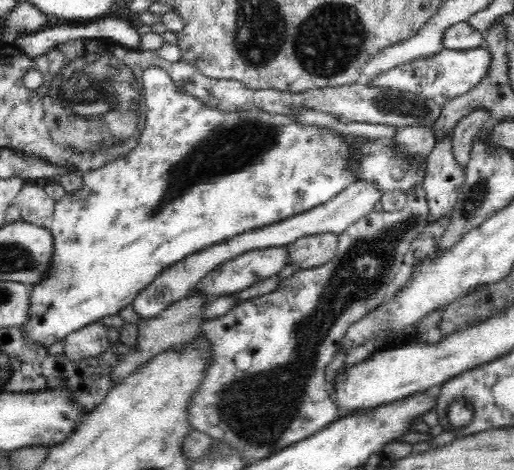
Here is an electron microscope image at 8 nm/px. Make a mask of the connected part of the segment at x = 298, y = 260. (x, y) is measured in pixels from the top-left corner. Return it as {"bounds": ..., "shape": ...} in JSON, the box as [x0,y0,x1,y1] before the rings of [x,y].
{"bounds":[287,232,339,269],"shape":[[[332,232],[301,237],[287,245],[289,263],[298,265],[300,269],[318,267],[336,255],[338,244],[339,234]]]}

